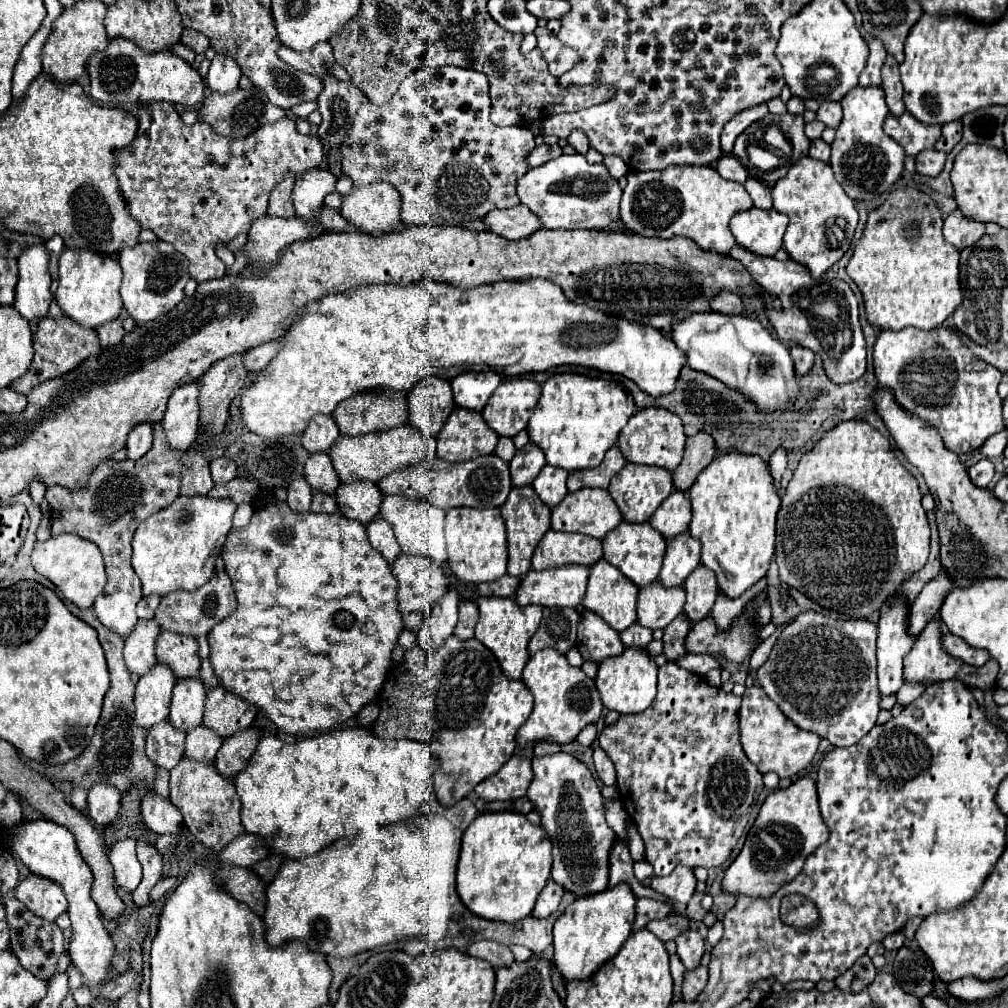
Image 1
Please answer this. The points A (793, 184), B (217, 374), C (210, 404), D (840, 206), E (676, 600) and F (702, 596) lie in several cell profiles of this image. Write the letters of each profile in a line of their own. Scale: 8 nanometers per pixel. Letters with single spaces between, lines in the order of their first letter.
A D
B C
E
F

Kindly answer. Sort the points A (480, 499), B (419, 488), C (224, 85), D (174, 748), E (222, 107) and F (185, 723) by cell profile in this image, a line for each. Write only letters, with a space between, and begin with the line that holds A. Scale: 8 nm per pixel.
A B
C
D
E
F

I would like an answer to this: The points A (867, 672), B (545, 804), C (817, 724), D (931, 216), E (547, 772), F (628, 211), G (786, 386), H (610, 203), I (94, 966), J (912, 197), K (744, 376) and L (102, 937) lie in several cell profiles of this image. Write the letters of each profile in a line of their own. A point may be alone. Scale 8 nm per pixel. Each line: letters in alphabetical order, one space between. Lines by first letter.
A C
B E
D J
F
G K
H
I L

